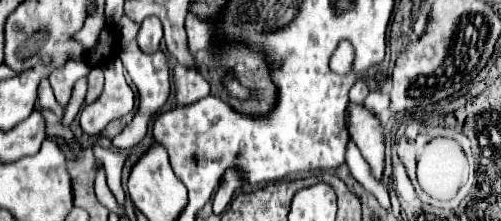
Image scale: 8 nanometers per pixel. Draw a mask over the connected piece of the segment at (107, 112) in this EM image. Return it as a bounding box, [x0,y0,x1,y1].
[81,55,135,135]

